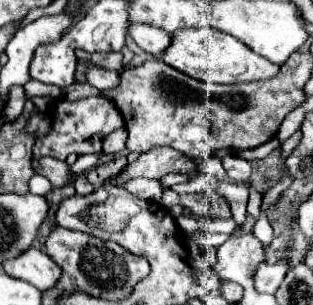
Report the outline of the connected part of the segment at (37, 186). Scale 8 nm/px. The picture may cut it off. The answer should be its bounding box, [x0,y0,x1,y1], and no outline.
[28,175,52,195]

